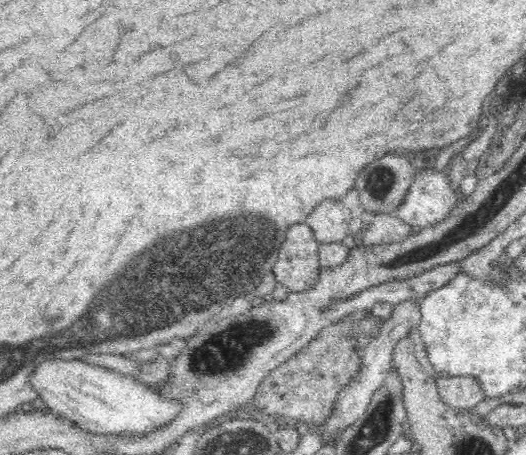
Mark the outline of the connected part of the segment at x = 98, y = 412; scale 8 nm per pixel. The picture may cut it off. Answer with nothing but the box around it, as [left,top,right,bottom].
[31,358,183,434]

